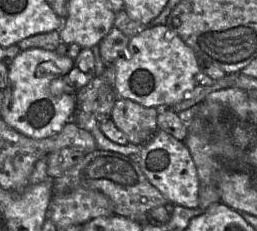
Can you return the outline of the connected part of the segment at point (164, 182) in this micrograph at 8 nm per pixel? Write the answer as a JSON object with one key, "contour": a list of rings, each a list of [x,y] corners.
{"contour":[[[158,129],[153,137],[140,149],[139,165],[149,182],[172,204],[186,208],[199,206],[198,172],[189,148],[170,133]]]}

